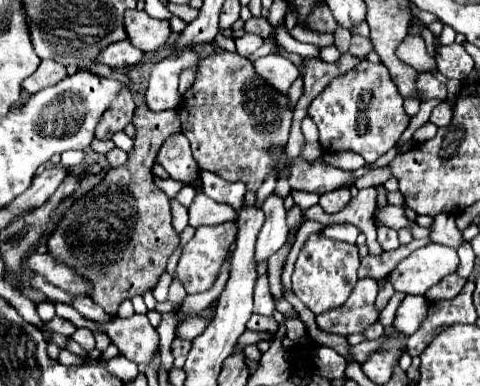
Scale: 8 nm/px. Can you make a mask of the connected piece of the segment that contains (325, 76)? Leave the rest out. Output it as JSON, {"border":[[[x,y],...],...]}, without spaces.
{"border":[[[343,53],[339,57],[339,61],[335,63],[325,63],[319,59],[305,59],[305,91],[299,99],[299,103],[295,105],[293,117],[303,119],[307,115],[307,107],[309,103],[323,91],[323,87],[337,75],[343,75],[351,69],[355,69],[361,61],[365,61],[365,57],[353,57],[351,53]]]}

